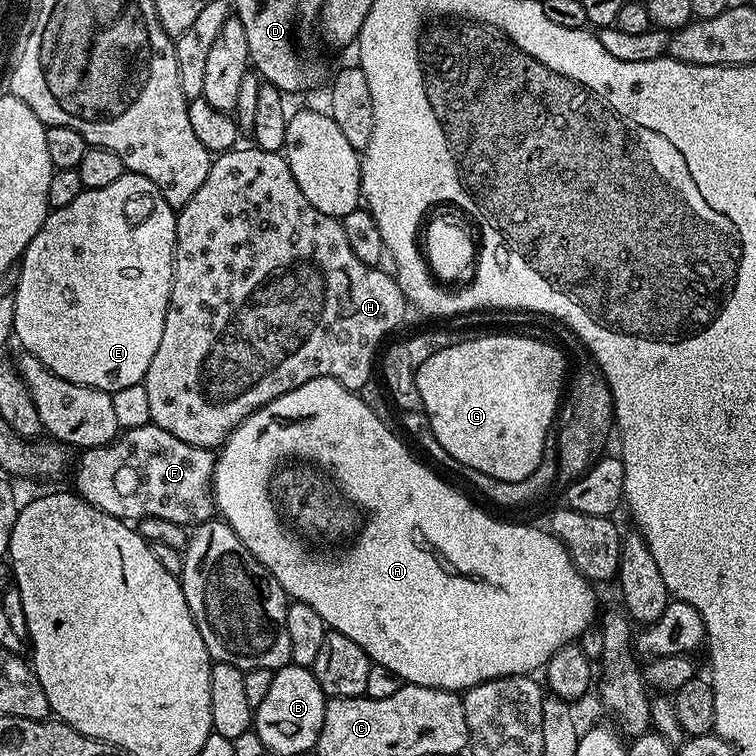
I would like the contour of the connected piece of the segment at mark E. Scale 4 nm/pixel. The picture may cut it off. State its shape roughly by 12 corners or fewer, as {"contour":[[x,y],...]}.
{"contour":[[125,171],[18,261],[15,339],[103,392],[162,342],[176,212]]}

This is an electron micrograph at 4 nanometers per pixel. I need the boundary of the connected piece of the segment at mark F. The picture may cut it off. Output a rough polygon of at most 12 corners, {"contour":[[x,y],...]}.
{"contour":[[156,424],[85,448],[75,491],[125,522],[213,519],[216,456]]}

